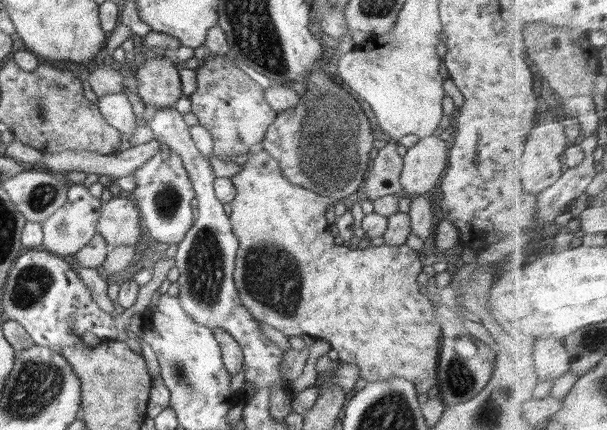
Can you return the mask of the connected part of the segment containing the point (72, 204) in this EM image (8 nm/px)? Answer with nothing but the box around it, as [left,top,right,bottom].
[42,184,102,259]

